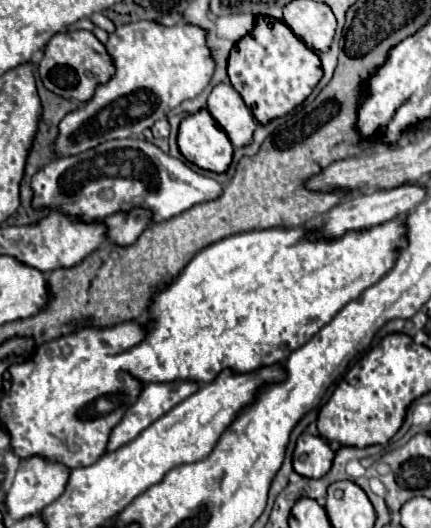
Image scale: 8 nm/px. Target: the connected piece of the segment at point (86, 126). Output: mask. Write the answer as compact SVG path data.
M132 22L118 26L114 34L110 34L106 42L108 56L116 68L116 74L106 82L96 86L94 96L84 102L80 108L68 112L58 124L58 136L54 140L54 152L58 158L66 158L72 154L82 154L84 150L92 150L102 142L116 138L130 138L134 134L142 134L142 130L150 128L156 120L166 118L168 110L176 108L182 100L198 96L210 82L214 74L214 60L210 58L206 46L206 32L192 24L176 24L162 26L156 22Z

